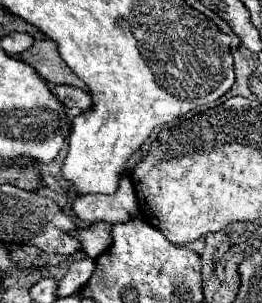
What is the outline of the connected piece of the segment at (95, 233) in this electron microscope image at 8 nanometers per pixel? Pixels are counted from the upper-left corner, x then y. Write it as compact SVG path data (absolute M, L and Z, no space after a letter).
M93 223L89 229L75 229L71 235L83 243L83 251L91 259L97 259L111 245L111 225L107 223Z

